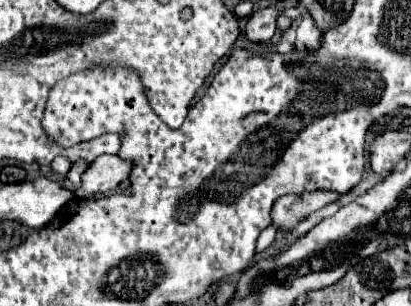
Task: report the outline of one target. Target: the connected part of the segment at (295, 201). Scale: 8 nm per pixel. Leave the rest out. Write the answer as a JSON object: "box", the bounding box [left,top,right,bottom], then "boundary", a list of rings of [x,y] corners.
{"box":[271,191,341,233],"boundary":[[[313,191],[313,193],[305,193],[305,195],[283,195],[273,205],[273,211],[271,211],[273,225],[279,231],[291,233],[309,215],[313,215],[315,211],[319,211],[325,205],[335,203],[339,197],[341,195],[337,195],[335,191]]]}

